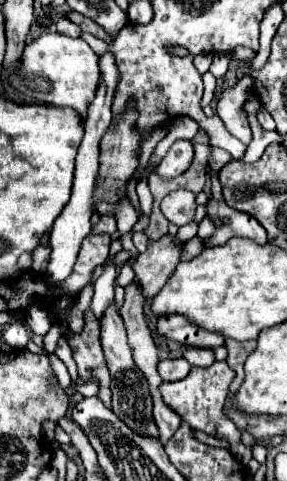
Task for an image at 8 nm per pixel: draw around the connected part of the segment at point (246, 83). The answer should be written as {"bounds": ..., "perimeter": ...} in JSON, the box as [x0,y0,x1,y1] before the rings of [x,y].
{"bounds":[216,76,252,144],"perimeter":[[[242,76],[234,88],[222,94],[222,98],[218,100],[218,108],[216,108],[216,114],[224,122],[226,130],[244,144],[250,144],[252,140],[248,116],[242,112],[242,106],[250,96],[252,96],[252,78]]]}

